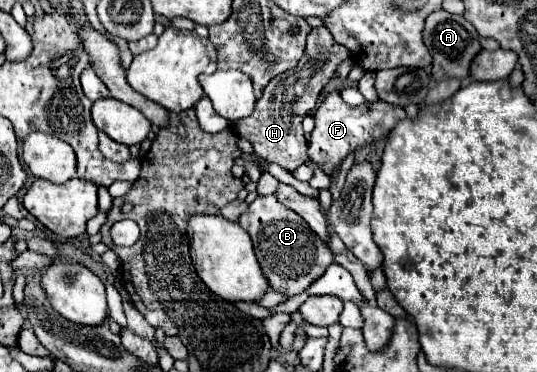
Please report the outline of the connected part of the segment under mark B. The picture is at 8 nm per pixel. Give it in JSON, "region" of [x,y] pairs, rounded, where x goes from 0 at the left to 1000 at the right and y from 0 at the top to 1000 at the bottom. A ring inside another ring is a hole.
{"region":[[[512,524],[479,530],[445,583],[445,599],[467,632],[479,702],[501,772],[531,798],[564,788],[620,707],[620,680],[609,653],[594,648],[579,610],[553,573],[523,551]]]}

